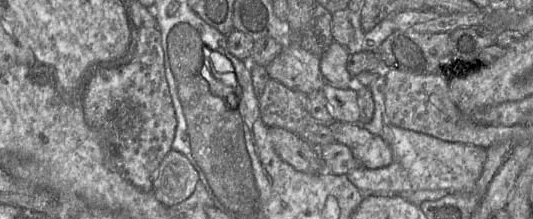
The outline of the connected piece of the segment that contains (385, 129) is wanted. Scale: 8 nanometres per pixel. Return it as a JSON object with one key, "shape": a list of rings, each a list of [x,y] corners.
{"shape":[[[380,75],[369,86],[374,100],[374,114],[371,121],[363,125],[363,127],[370,133],[384,139],[392,150],[393,161],[390,165],[378,169],[359,167],[351,170],[346,175],[348,180],[364,195],[398,195],[401,192],[441,189],[449,190],[450,193],[472,191],[482,173],[487,157],[486,149],[475,145],[443,141],[427,134],[406,130],[393,125],[385,111],[385,85],[385,77]]]}

